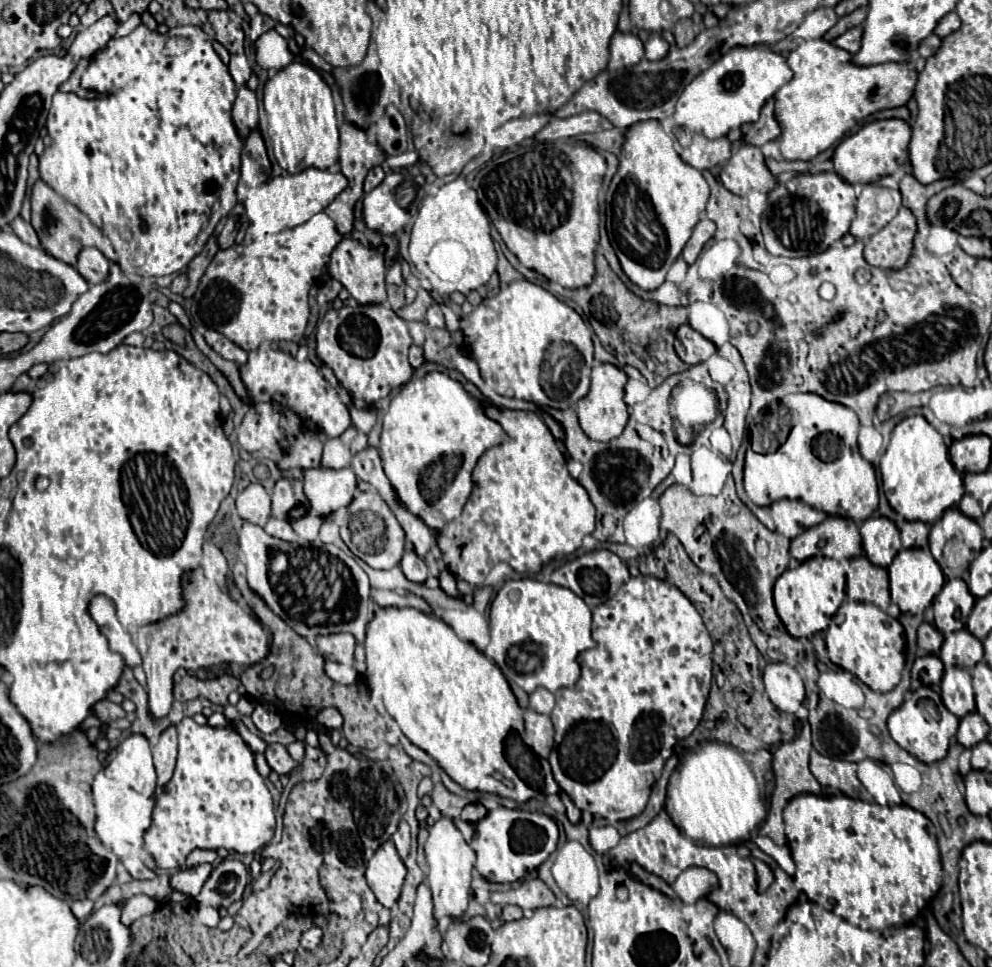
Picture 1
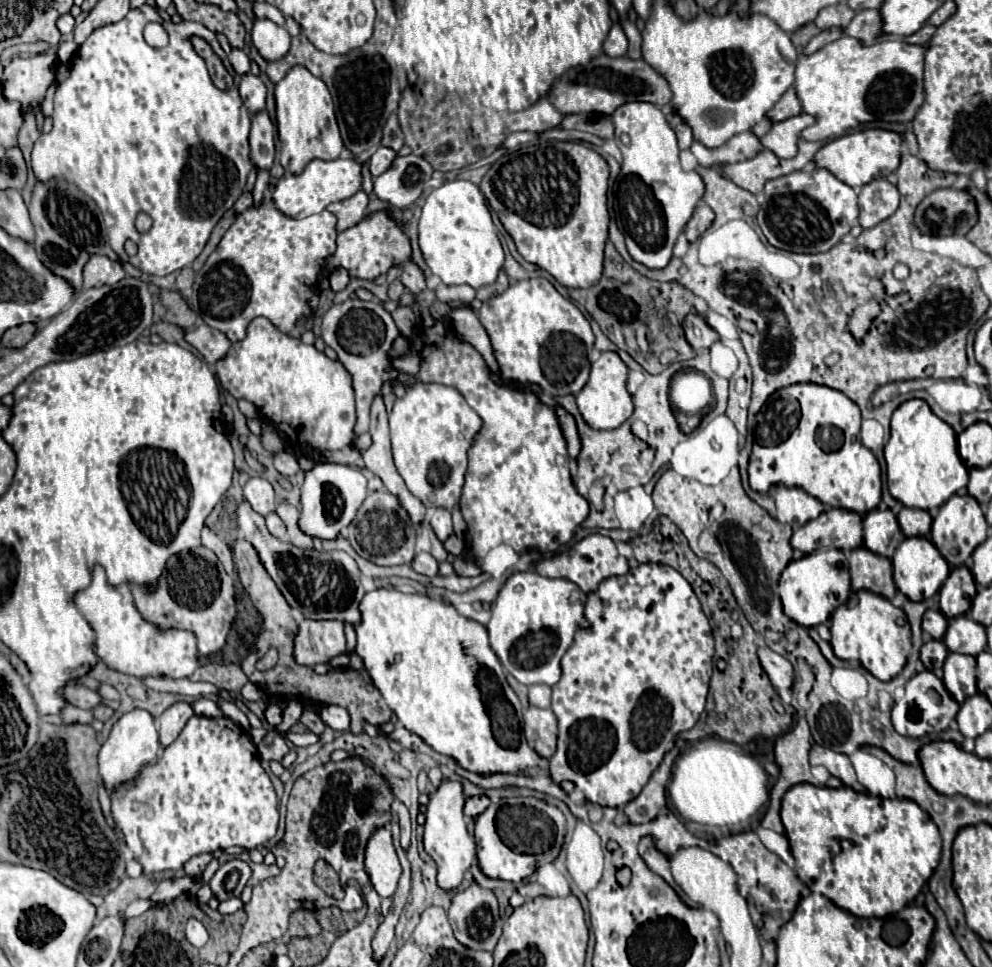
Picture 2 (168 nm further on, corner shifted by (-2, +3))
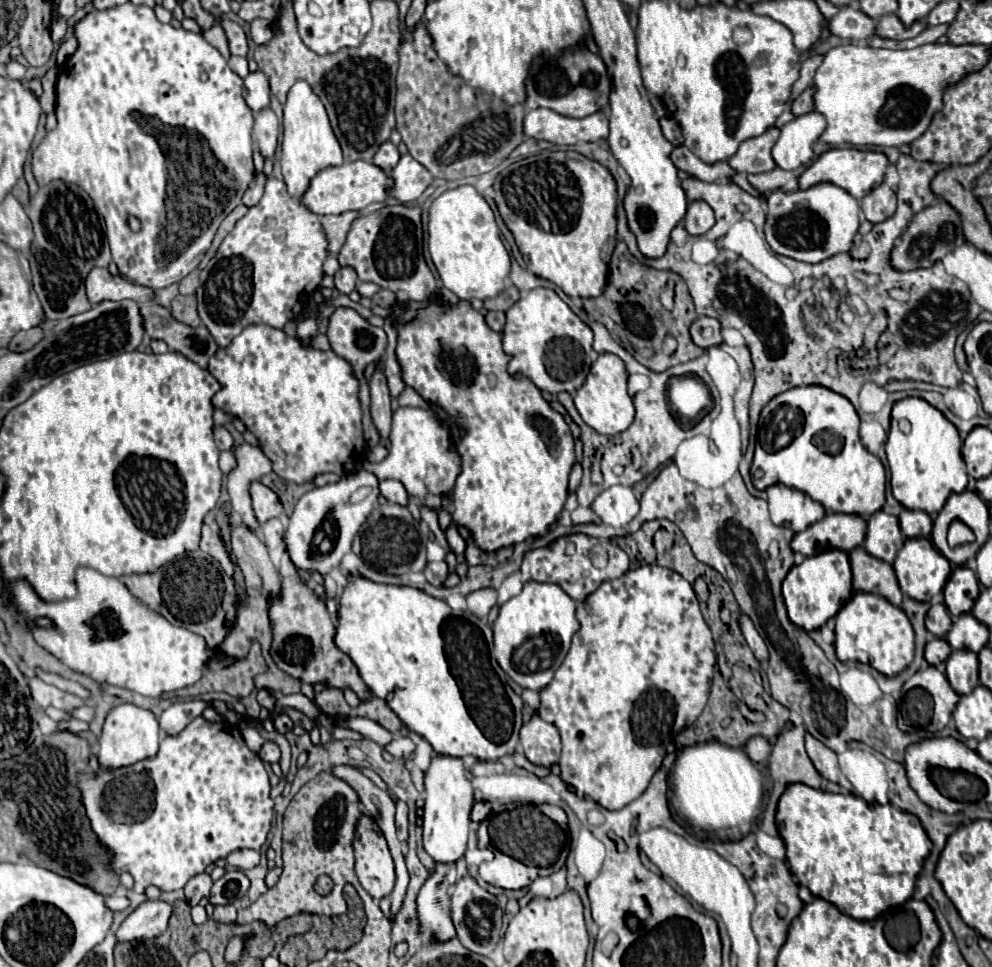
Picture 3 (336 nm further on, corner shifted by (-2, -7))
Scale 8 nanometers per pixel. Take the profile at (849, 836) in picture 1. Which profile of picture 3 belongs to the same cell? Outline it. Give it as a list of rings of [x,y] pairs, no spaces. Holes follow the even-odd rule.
[[[789,784],[779,798],[775,818],[779,836],[787,846],[791,872],[797,876],[799,884],[807,886],[813,896],[835,904],[841,912],[857,920],[875,920],[887,908],[901,906],[909,900],[913,896],[921,864],[931,852],[931,840],[913,814],[891,804],[869,804],[855,794],[833,794],[809,788],[805,784]]]

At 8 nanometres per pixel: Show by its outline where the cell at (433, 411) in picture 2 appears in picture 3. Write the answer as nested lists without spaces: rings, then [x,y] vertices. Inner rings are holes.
[[[411,406],[395,410],[389,438],[391,438],[389,456],[379,464],[367,462],[365,468],[369,472],[373,472],[379,480],[385,478],[399,480],[405,486],[405,490],[417,498],[425,498],[429,492],[439,496],[439,494],[449,494],[453,490],[455,478],[461,468],[459,466],[461,460],[455,448],[451,446],[451,430],[447,430],[435,420],[433,410],[411,408]]]

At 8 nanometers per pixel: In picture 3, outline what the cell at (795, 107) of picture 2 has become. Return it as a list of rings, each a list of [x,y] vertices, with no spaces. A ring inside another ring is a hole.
[[[809,86],[793,104],[791,104],[791,112],[795,116],[801,116],[801,114],[807,114],[807,112],[813,112],[813,86]]]

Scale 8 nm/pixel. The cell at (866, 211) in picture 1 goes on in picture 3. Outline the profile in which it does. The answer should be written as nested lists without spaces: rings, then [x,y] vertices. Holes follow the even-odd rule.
[[[885,182],[881,184],[881,188],[871,190],[861,202],[863,202],[861,208],[863,208],[867,220],[873,222],[873,224],[883,222],[883,220],[887,220],[889,216],[893,216],[895,208],[897,208],[895,192],[893,192]]]

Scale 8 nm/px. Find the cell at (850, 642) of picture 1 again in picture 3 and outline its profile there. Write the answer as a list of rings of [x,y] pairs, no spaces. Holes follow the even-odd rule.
[[[855,592],[849,604],[845,604],[845,608],[841,608],[841,612],[835,616],[835,620],[835,650],[839,660],[871,664],[885,676],[897,676],[911,664],[915,648],[913,626],[907,614],[883,596]]]

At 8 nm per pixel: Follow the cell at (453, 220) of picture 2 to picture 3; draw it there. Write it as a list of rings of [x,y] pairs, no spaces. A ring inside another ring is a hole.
[[[473,186],[445,190],[429,210],[429,252],[443,286],[461,300],[493,298],[505,288],[511,258],[505,250],[495,214]]]

